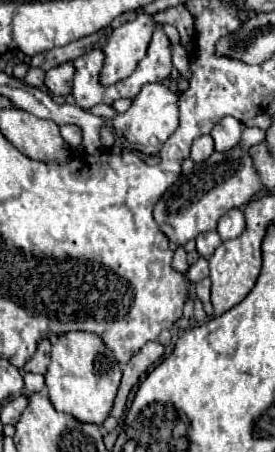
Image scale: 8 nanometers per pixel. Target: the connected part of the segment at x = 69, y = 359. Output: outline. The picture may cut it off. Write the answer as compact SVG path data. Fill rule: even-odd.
M72 331L68 335L60 335L52 345L52 361L46 373L46 387L56 411L68 413L82 423L102 425L110 415L120 377L122 373L114 361L112 351L94 333Z

